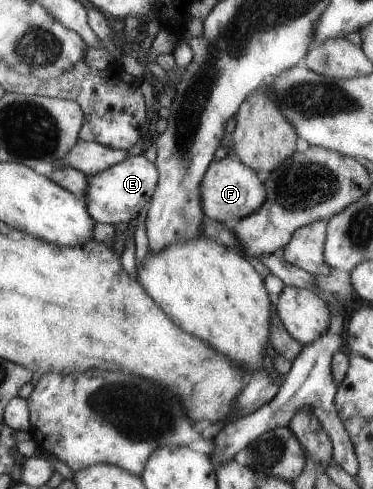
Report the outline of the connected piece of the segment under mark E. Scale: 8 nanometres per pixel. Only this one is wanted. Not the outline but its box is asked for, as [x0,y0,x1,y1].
[83,155,158,226]

